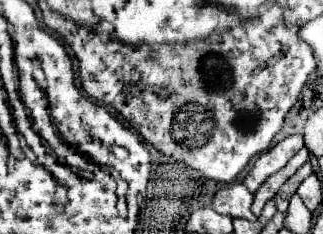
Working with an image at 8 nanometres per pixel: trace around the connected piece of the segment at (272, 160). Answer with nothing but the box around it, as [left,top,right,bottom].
[243,136,303,192]

